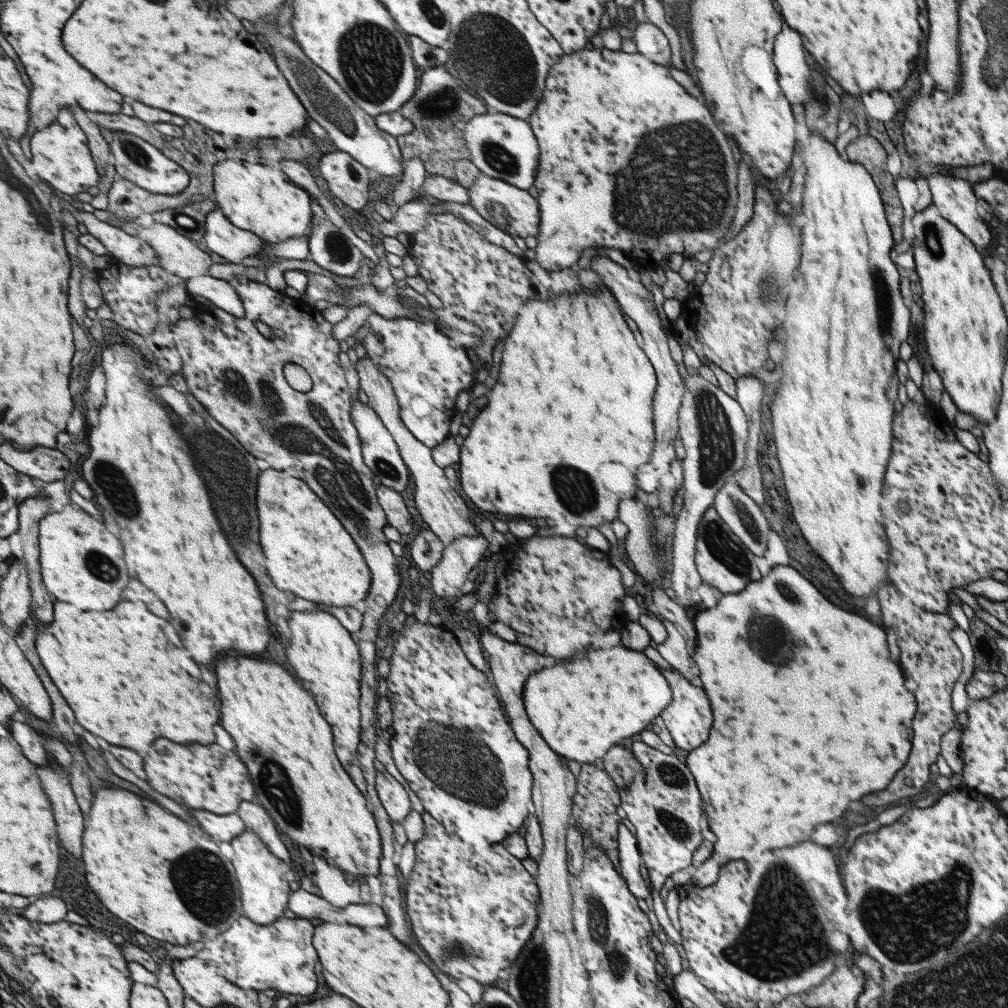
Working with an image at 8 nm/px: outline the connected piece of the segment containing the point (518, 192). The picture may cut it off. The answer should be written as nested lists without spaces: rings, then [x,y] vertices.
[[[481,174],[474,181],[474,184],[467,189],[470,191],[471,198],[469,205],[496,228],[507,232],[513,237],[539,236],[541,210],[537,197],[532,191],[518,188],[517,185],[510,184],[508,181],[498,180],[484,174]]]

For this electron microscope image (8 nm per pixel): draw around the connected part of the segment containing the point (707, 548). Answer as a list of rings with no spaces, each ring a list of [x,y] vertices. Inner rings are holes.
[[[713,506],[708,508],[698,525],[694,564],[703,583],[714,586],[722,594],[728,594],[728,592],[738,594],[744,590],[744,586],[754,580],[760,580],[762,576],[754,562],[755,555],[742,544],[742,540],[733,533],[733,530],[730,530],[730,534],[728,530],[730,528],[722,520],[718,511]]]

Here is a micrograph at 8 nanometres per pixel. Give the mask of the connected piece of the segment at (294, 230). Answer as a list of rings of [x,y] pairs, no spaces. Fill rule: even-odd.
[[[226,160],[216,166],[217,194],[215,202],[218,207],[240,228],[258,233],[272,246],[272,242],[286,242],[297,236],[308,236],[314,210],[312,210],[312,193],[294,183],[281,168],[274,170],[262,164],[246,164],[244,160]]]

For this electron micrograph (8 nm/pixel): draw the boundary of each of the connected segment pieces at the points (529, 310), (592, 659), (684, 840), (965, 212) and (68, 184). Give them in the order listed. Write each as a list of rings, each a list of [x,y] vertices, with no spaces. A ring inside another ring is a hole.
[[[604,285],[598,293],[588,295],[583,290],[574,294],[558,295],[557,299],[549,302],[537,300],[530,303],[526,301],[518,313],[514,322],[514,328],[504,339],[504,358],[500,364],[500,380],[490,390],[488,406],[478,414],[474,420],[470,434],[464,439],[460,451],[460,479],[464,491],[471,494],[473,503],[478,508],[491,513],[498,512],[512,518],[556,518],[564,516],[568,518],[568,524],[572,526],[596,526],[604,525],[604,522],[616,520],[620,514],[620,504],[623,500],[632,499],[641,495],[637,483],[636,470],[638,466],[646,464],[654,450],[654,395],[656,392],[656,374],[646,358],[638,342],[634,340],[630,328],[624,322],[624,314],[616,306],[616,298]]]
[[[606,633],[594,636],[582,652],[576,652],[572,656],[572,662],[571,656],[561,658],[563,664],[558,664],[550,670],[544,668],[540,672],[535,672],[529,676],[530,684],[526,684],[525,711],[530,712],[529,719],[538,724],[537,731],[554,752],[580,764],[592,764],[603,758],[620,740],[642,732],[673,702],[673,690],[670,690],[672,686],[668,686],[667,677],[658,672],[656,664],[650,658],[646,658],[642,651],[626,648],[621,641],[618,646],[610,647],[605,638]]]
[[[638,740],[630,750],[643,764],[645,779],[630,788],[619,789],[621,806],[636,829],[638,848],[651,880],[652,888],[660,891],[672,874],[682,869],[695,869],[694,860],[706,844],[706,824],[700,828],[700,794],[694,776],[676,755],[667,755]]]
[[[934,173],[926,177],[931,193],[931,206],[940,212],[941,216],[957,225],[970,240],[979,247],[986,247],[992,240],[990,228],[978,214],[978,202],[970,182],[960,178],[952,178],[944,173]]]
[[[60,122],[40,129],[34,136],[34,155],[31,161],[40,181],[47,184],[52,191],[59,190],[72,196],[78,196],[83,192],[90,192],[90,188],[100,184],[102,170],[94,158],[93,149],[90,148],[89,138],[80,128],[66,128]]]

